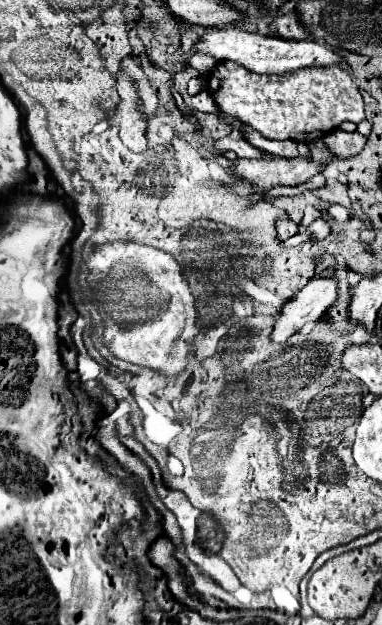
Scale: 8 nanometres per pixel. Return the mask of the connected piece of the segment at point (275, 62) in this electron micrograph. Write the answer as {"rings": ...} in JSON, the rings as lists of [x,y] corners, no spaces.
{"rings":[[[237,28],[227,30],[205,30],[201,34],[201,42],[197,46],[201,52],[215,56],[217,60],[233,60],[247,66],[251,72],[257,74],[289,74],[301,68],[323,68],[331,64],[339,64],[345,60],[343,54],[327,48],[319,40],[287,40],[279,36],[259,34],[259,32],[243,32]]]}

